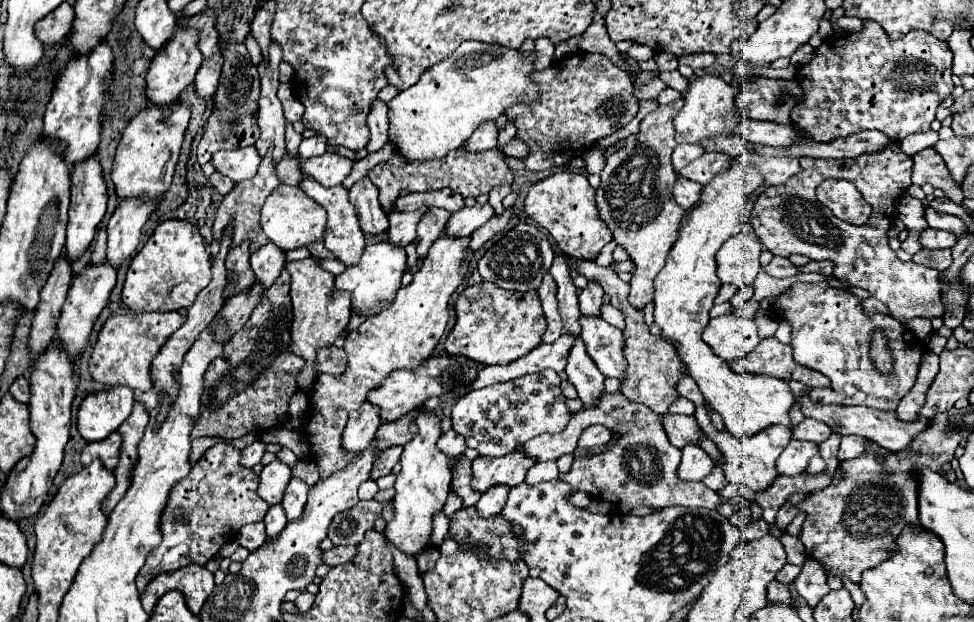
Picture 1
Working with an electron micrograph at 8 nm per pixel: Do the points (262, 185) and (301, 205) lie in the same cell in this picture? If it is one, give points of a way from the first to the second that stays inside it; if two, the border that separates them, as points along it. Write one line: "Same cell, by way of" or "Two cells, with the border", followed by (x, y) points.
Two cells, with the border (260, 228), (261, 208), (263, 207), (265, 200), (269, 197), (269, 194), (273, 190), (275, 190), (275, 188), (279, 186), (279, 184), (282, 183)

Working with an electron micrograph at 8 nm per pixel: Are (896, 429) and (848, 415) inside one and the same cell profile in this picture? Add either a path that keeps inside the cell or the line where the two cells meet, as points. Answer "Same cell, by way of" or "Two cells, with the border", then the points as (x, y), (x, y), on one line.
Same cell, by way of (863, 416)

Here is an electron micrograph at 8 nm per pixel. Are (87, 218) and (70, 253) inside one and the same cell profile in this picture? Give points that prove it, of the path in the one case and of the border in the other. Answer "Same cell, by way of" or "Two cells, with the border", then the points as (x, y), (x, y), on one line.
Same cell, by way of (81, 237)

